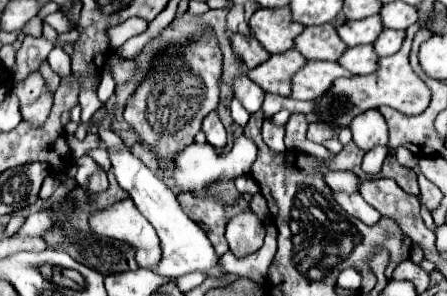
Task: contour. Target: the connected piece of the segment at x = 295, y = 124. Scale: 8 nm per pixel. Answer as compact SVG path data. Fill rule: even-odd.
M294 113L286 123L286 145L288 149L298 149L298 151L304 151L304 153L310 153L310 155L316 155L318 159L328 159L328 157L334 157L330 151L326 151L322 145L316 145L312 141L308 141L305 132L309 123L306 119L306 115L302 113Z

